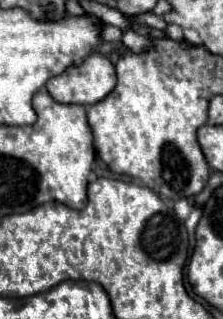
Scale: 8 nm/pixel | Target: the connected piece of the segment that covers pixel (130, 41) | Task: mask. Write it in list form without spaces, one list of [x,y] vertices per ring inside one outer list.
[[[123,30],[123,38],[121,42],[125,44],[126,48],[129,50],[135,50],[135,52],[141,52],[143,48],[151,48],[151,40],[147,36],[141,36],[137,34],[135,30]]]

